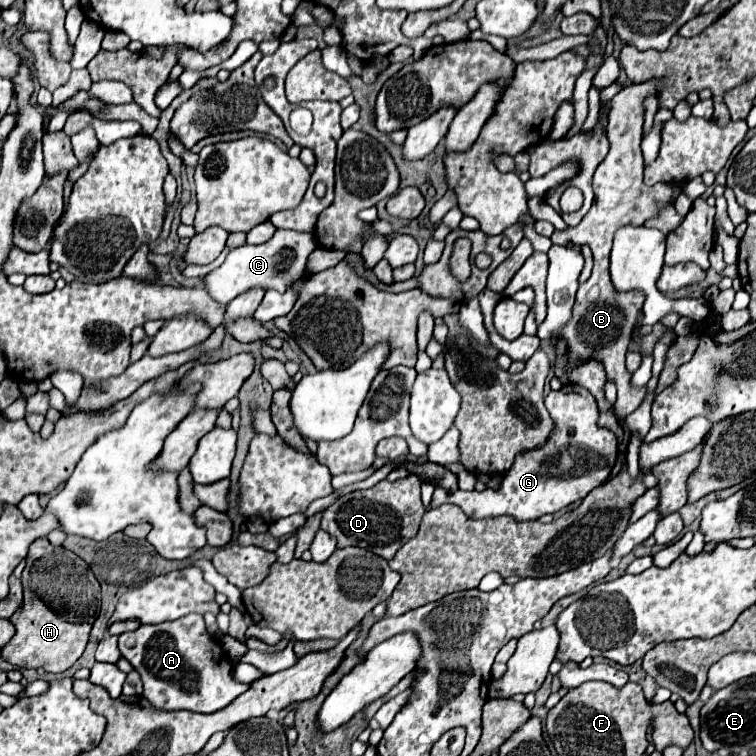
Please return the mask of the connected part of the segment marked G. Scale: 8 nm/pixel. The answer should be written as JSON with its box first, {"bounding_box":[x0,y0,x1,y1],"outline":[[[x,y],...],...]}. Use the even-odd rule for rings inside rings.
{"bounding_box":[430,383,618,521],"outline":[[[566,383],[560,391],[550,391],[550,395],[546,395],[546,409],[554,421],[552,435],[536,451],[518,453],[498,491],[458,489],[450,493],[436,487],[430,507],[440,507],[442,503],[452,501],[472,519],[510,515],[516,521],[532,521],[584,499],[594,487],[602,485],[616,461],[618,443],[614,433],[598,427],[599,409],[594,395],[576,383]]]}

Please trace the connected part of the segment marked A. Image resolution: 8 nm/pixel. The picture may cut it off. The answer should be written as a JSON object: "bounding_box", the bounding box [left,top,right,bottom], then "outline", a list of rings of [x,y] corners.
{"bounding_box":[118,615,248,713],"outline":[[[186,615],[176,621],[164,621],[156,625],[140,625],[136,631],[122,633],[118,637],[118,645],[122,655],[134,665],[134,669],[142,675],[144,681],[144,697],[152,707],[160,711],[196,711],[196,713],[214,713],[226,707],[232,699],[248,689],[246,683],[238,683],[232,679],[232,665],[228,653],[222,645],[206,633],[202,615]]]}

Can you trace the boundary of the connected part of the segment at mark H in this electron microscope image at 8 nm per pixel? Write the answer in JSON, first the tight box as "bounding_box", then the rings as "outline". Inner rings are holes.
{"bounding_box":[2,537,100,673],"outline":[[[40,537],[28,549],[26,567],[22,573],[22,585],[24,585],[24,605],[14,613],[14,617],[10,617],[10,621],[16,627],[16,635],[6,647],[2,647],[2,659],[24,669],[44,667],[44,671],[50,673],[62,673],[70,669],[84,653],[92,623],[100,613],[100,583],[96,581],[92,569],[76,553],[64,547],[54,547],[46,537]]]}

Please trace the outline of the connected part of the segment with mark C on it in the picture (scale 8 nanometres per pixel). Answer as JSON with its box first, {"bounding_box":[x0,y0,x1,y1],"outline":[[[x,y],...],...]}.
{"bounding_box":[204,229,318,305],"outline":[[[278,229],[274,237],[262,245],[242,245],[232,249],[226,261],[204,277],[204,289],[220,305],[228,305],[236,295],[242,295],[244,291],[250,291],[254,287],[286,291],[286,287],[290,287],[294,281],[298,281],[304,275],[306,259],[316,247],[318,245],[314,233]]]}

